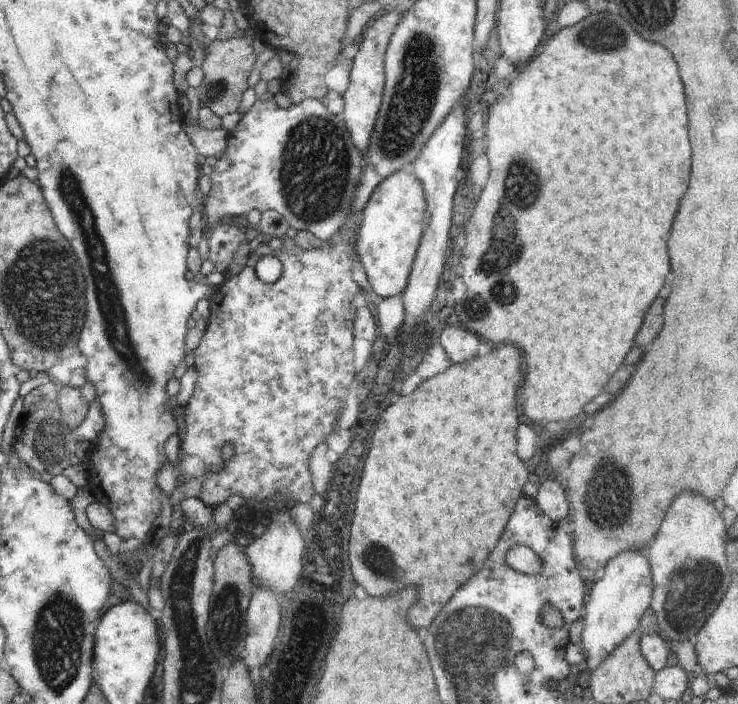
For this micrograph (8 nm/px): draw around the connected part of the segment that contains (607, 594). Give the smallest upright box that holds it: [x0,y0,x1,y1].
[581,549,654,672]

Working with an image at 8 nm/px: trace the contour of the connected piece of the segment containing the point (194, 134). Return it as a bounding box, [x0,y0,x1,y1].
[183,118,227,159]

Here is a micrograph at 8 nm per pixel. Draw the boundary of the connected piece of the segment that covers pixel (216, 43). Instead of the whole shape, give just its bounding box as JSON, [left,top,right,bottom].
[196,28,257,118]

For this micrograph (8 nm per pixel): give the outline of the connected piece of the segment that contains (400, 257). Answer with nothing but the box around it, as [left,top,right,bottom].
[357,171,427,298]

